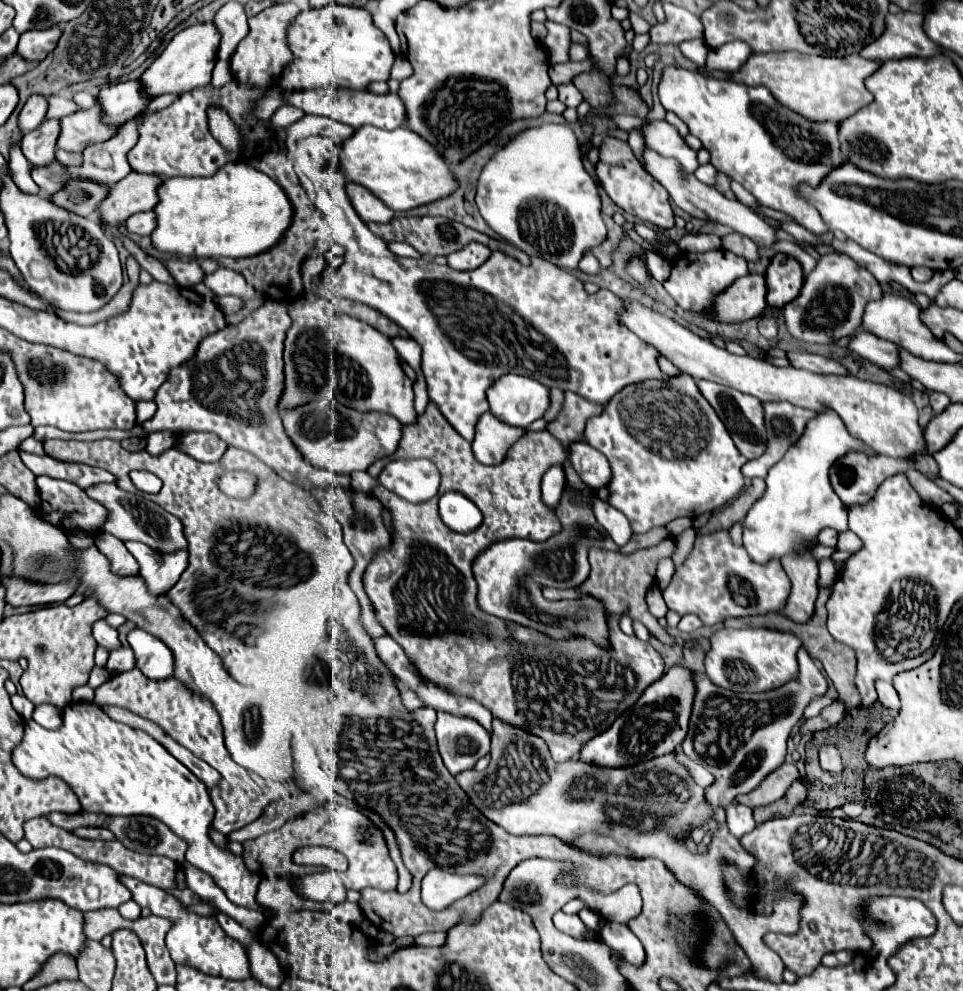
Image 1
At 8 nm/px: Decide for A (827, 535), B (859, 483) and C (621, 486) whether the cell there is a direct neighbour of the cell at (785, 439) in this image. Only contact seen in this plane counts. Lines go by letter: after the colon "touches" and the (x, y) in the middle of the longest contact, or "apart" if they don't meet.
A: apart
B: apart
C: touches (742, 472)

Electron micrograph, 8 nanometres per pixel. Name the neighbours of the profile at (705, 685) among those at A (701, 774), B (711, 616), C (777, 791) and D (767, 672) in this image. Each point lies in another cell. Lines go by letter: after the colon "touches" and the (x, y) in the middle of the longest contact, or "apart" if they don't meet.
A: touches (700, 763)
B: apart
C: touches (760, 784)
D: touches (761, 691)

